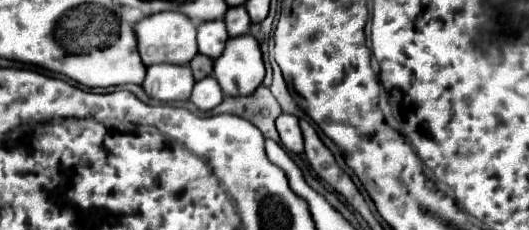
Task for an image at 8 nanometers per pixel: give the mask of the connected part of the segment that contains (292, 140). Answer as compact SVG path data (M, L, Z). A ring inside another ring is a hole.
M279 115L277 119L277 131L279 131L279 137L281 137L281 143L287 151L291 153L303 153L303 135L301 135L301 129L299 129L299 119L293 117L293 115Z

